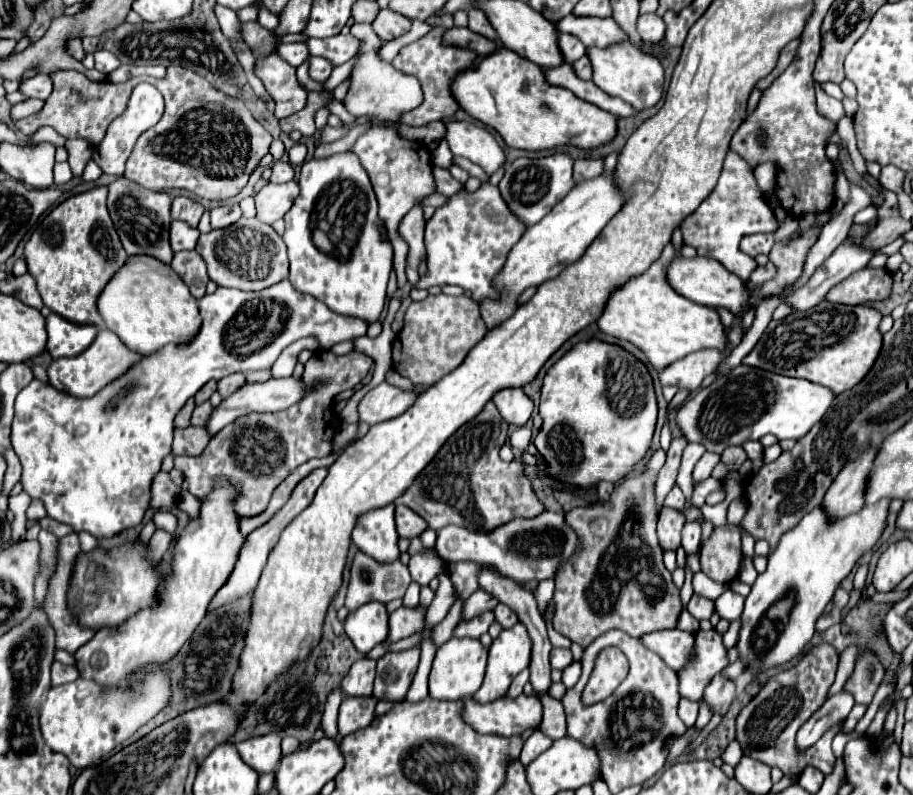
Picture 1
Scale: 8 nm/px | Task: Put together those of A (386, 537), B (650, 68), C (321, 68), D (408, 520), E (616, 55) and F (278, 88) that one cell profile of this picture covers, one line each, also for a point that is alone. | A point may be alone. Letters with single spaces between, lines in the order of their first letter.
A
B E
C
D
F

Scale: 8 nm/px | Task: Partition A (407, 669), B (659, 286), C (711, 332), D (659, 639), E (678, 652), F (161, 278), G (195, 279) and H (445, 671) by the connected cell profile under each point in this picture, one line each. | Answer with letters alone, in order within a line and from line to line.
A
B C
D E
F
G
H

